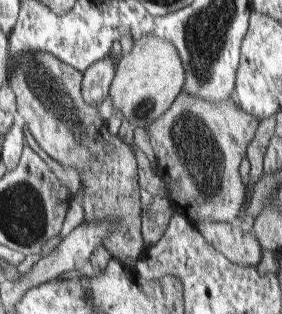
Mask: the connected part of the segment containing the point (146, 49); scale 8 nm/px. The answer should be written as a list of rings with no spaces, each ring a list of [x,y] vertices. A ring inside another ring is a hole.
[[[140,34],[127,55],[116,60],[115,75],[109,88],[113,114],[128,120],[134,127],[149,127],[164,114],[180,95],[185,81],[185,72],[179,52],[167,38]]]

